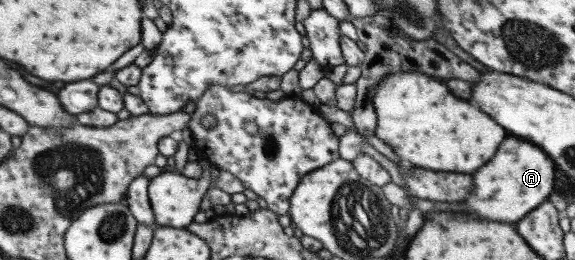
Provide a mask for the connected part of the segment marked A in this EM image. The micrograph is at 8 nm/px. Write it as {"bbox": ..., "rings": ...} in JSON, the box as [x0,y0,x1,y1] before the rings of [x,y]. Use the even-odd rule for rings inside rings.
{"bbox":[467,136,556,222],"rings":[[[507,136],[501,142],[497,154],[481,166],[475,174],[475,188],[467,198],[467,214],[475,218],[487,218],[495,222],[517,222],[542,202],[549,200],[555,188],[556,164],[537,145],[525,139]]]}

